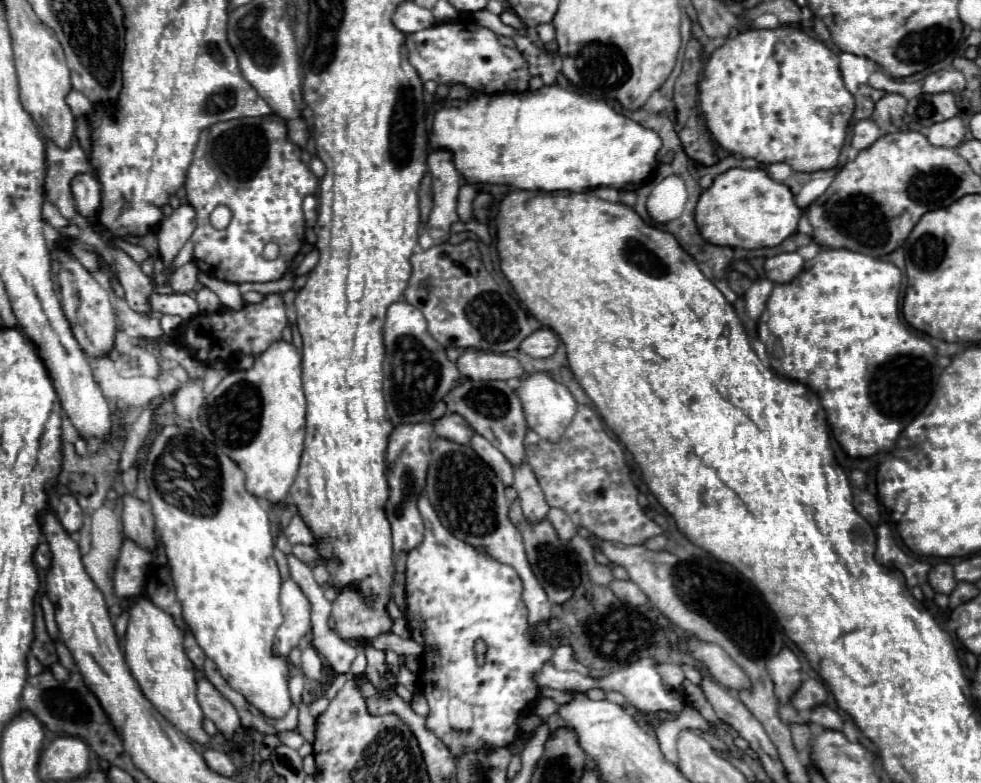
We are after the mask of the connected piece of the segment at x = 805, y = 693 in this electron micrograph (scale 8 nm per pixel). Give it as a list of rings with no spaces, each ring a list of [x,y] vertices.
[[[807,678],[793,696],[793,706],[799,712],[809,712],[815,708],[815,704],[827,704],[827,688],[821,680]]]

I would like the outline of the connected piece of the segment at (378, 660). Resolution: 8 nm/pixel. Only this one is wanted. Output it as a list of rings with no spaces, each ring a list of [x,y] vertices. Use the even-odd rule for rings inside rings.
[[[365,648],[365,656],[367,656],[367,678],[377,684],[377,686],[383,686],[385,680],[381,678],[389,668],[385,664],[385,652],[379,652],[379,650],[373,650],[373,648]]]

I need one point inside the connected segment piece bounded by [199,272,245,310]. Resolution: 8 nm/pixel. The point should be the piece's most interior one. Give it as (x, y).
(228, 293)

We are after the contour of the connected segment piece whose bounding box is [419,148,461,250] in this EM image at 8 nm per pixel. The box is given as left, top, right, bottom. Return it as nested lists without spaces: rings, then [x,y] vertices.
[[[445,148],[431,150],[427,164],[433,176],[433,210],[429,214],[429,222],[419,234],[419,246],[423,250],[447,242],[451,224],[459,220],[457,194],[461,186],[461,176],[453,164],[453,154]]]

